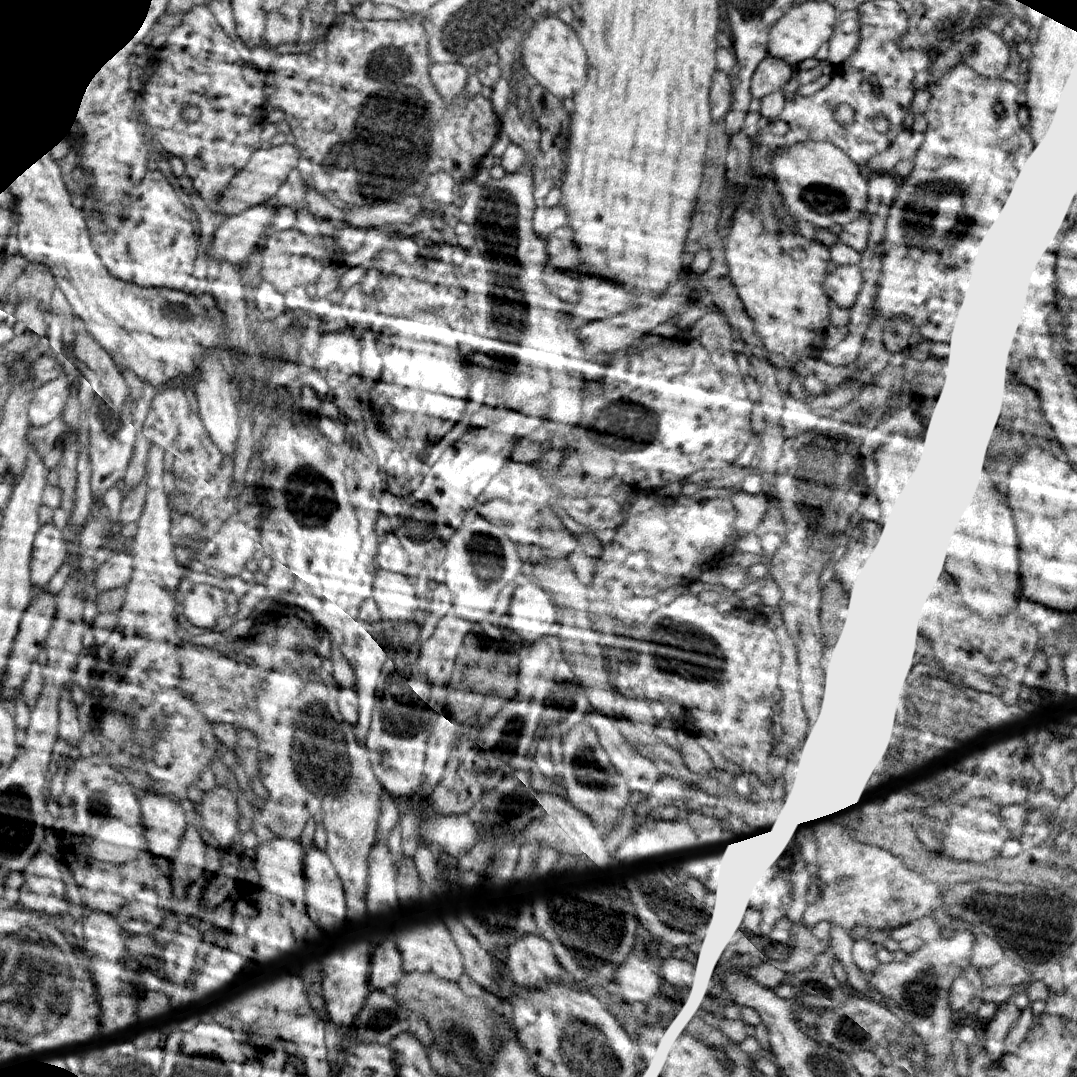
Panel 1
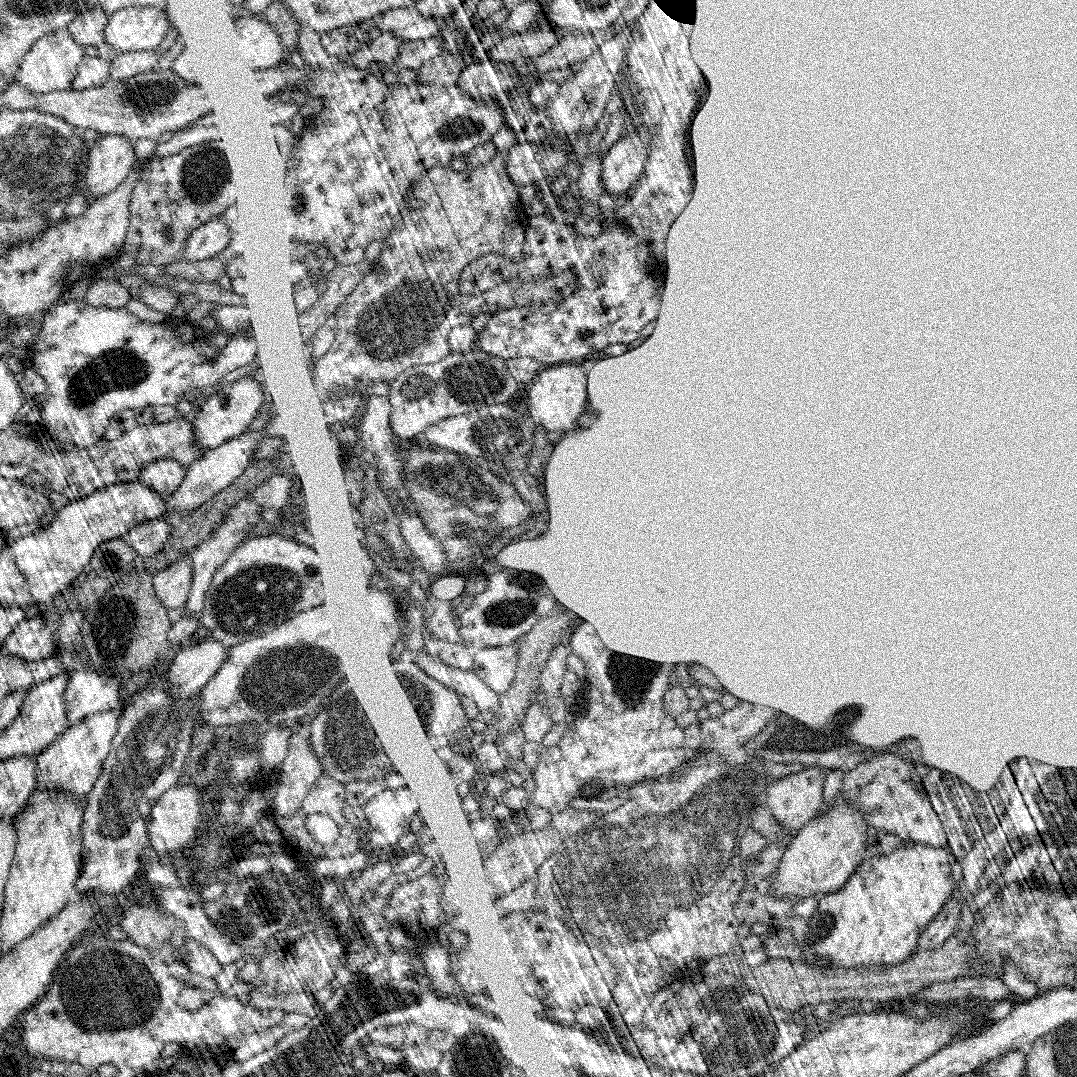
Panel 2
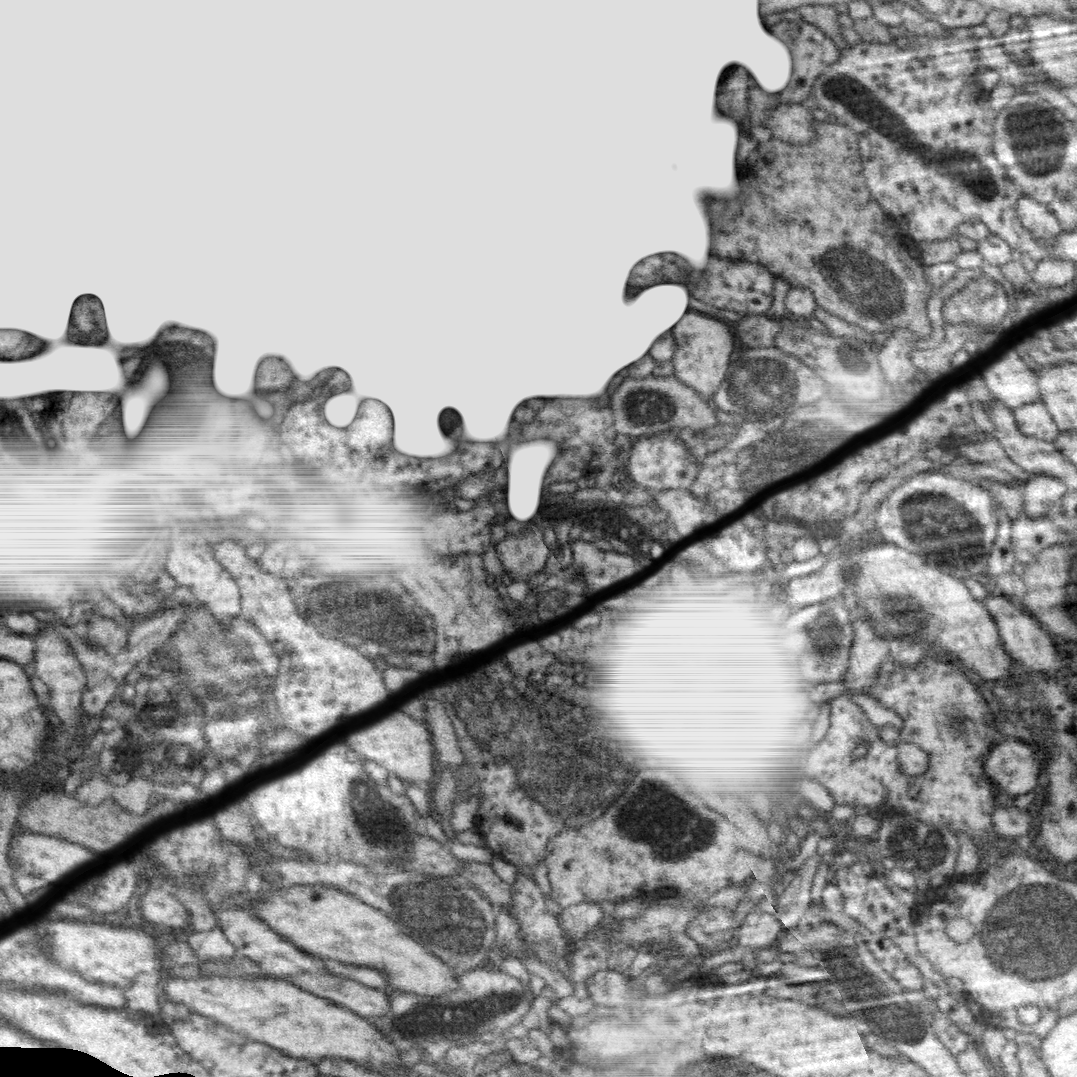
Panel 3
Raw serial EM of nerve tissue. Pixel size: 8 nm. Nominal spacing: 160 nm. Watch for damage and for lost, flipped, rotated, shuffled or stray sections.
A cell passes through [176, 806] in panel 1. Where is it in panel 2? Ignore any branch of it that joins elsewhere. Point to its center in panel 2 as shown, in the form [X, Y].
[209, 241]

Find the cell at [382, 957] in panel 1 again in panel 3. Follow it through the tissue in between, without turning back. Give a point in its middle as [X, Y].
[1041, 491]

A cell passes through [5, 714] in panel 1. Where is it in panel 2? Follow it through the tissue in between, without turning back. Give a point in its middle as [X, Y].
[254, 44]

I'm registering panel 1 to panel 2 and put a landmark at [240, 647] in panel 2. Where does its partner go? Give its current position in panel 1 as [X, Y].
[539, 941]

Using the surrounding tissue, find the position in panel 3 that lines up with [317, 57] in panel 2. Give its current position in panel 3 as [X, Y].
[973, 23]

